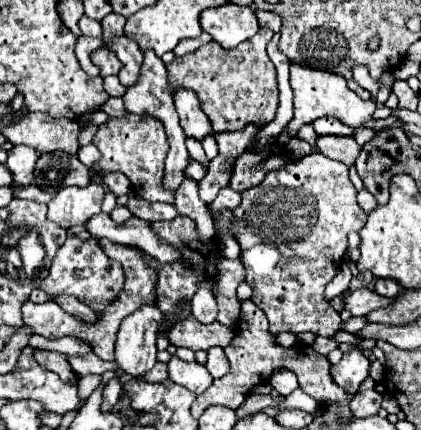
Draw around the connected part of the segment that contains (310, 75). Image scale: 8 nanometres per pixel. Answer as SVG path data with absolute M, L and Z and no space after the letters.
M290 63L290 85L294 91L294 119L288 123L288 129L278 137L278 141L282 145L288 143L290 137L296 135L296 131L306 125L312 123L318 117L336 117L338 121L342 121L348 127L362 127L364 123L368 123L376 111L376 103L372 99L360 99L354 91L348 89L346 79L336 75L336 73L328 73L328 71L316 71L310 67L300 67Z

